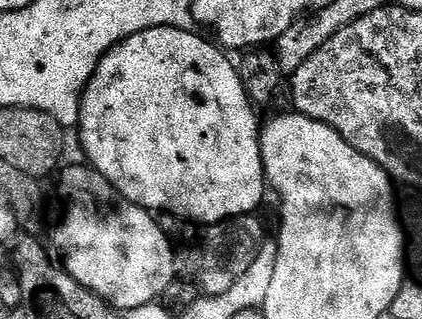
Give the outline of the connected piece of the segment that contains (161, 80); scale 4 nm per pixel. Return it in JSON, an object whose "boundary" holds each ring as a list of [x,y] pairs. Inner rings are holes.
{"boundary":[[[155,27],[154,29],[148,29],[147,31],[139,31],[135,35],[131,35],[127,40],[120,41],[120,43],[110,49],[104,57],[101,58],[100,63],[97,65],[96,71],[93,73],[93,77],[89,80],[88,87],[85,88],[85,96],[81,98],[81,124],[79,126],[79,132],[81,132],[81,141],[85,144],[85,153],[89,158],[87,158],[88,164],[92,168],[96,169],[97,172],[101,173],[107,180],[109,180],[110,185],[117,190],[118,194],[124,200],[131,201],[135,205],[142,205],[144,209],[150,211],[158,211],[157,209],[166,209],[169,213],[178,213],[179,218],[186,219],[188,215],[193,214],[195,217],[208,218],[210,220],[218,218],[220,216],[233,216],[236,219],[244,218],[246,215],[253,215],[257,208],[261,205],[261,200],[265,197],[265,189],[267,190],[267,178],[265,176],[265,164],[261,158],[261,130],[262,126],[257,125],[257,113],[258,110],[255,108],[254,102],[249,100],[249,92],[245,89],[245,84],[241,82],[241,75],[236,64],[232,65],[228,61],[226,54],[222,52],[220,48],[208,36],[200,37],[197,31],[190,31],[188,29],[176,29],[175,27]]]}

